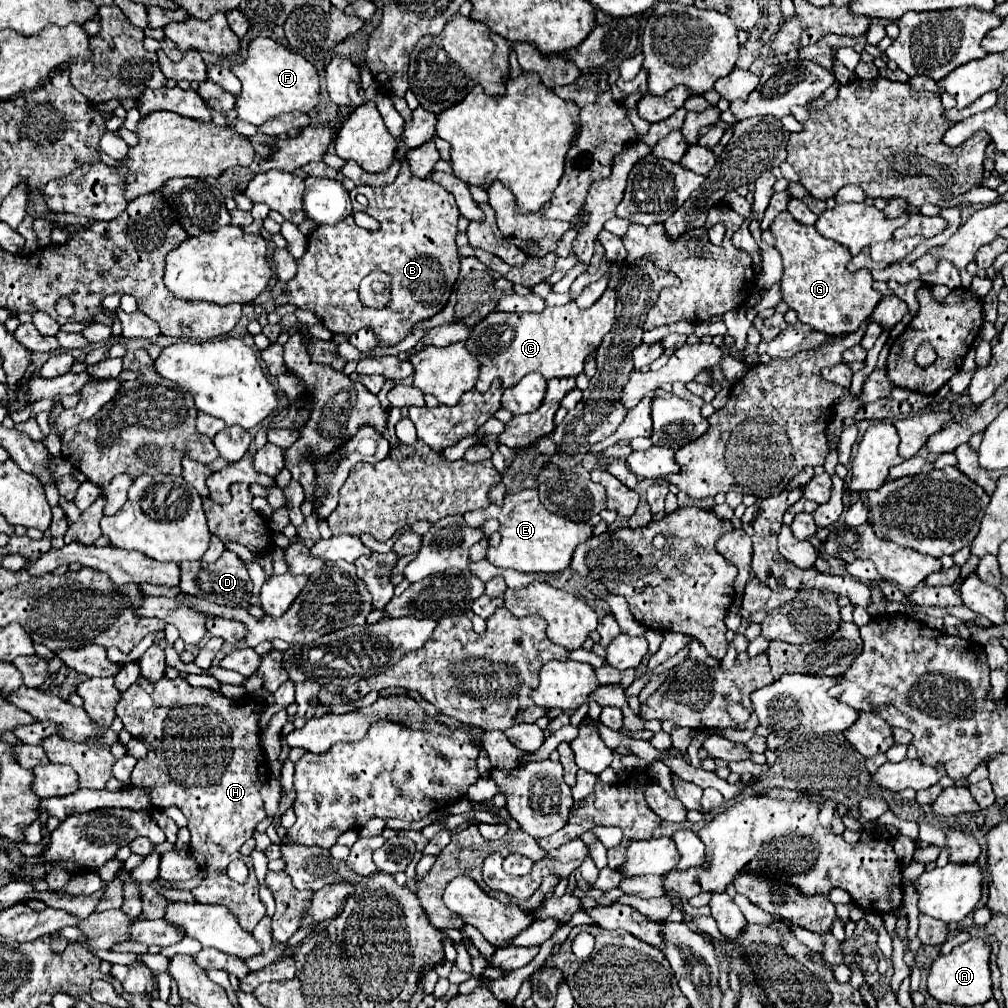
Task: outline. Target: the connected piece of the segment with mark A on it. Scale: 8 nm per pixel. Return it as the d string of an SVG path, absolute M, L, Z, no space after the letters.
M972 937L966 943L952 949L950 955L938 955L928 975L928 993L938 1003L950 1005L982 1005L992 999L990 983L990 943L984 937Z

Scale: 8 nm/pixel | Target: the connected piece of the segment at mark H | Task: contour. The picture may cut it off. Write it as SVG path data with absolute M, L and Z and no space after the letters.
M140 677L126 693L122 693L122 701L116 709L116 715L122 719L124 729L138 737L146 747L150 747L150 753L146 759L140 759L130 775L132 785L150 789L152 803L158 809L164 807L178 807L188 817L188 831L190 831L190 855L198 861L200 875L204 877L200 887L192 891L198 903L210 903L210 905L224 905L234 917L238 917L240 925L246 931L252 931L256 923L266 915L266 907L260 901L258 895L258 879L254 875L254 869L250 867L250 881L244 885L232 881L228 875L224 877L224 865L232 859L244 859L240 855L240 847L244 841L252 837L254 827L266 817L264 803L260 797L260 787L268 781L268 761L262 755L260 749L260 715L262 709L258 703L246 703L236 705L234 701L256 701L254 697L240 697L240 699L228 699L218 691L206 689L206 687L192 687L186 679L162 679L158 683L144 681Z

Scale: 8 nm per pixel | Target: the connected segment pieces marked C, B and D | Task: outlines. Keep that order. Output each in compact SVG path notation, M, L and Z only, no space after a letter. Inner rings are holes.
M612 289L588 309L578 309L574 301L562 307L546 307L542 313L490 313L476 327L466 341L470 353L480 361L480 377L476 389L488 389L492 379L502 379L502 387L516 385L526 373L540 371L544 379L578 377L590 353L598 349L602 337L614 323L616 295Z
M402 161L400 173L392 185L354 189L352 191L352 205L354 205L354 211L364 211L370 217L378 219L382 225L380 231L370 233L370 231L360 229L354 223L352 215L336 225L320 225L314 233L308 235L308 249L306 249L304 257L298 259L296 277L288 283L278 281L272 295L274 295L276 305L292 303L300 309L312 311L318 319L324 321L324 325L332 333L352 335L352 333L360 331L362 327L372 327L378 343L384 347L392 347L396 343L400 343L414 329L416 323L434 317L448 303L452 287L454 287L454 283L458 279L458 271L460 271L458 247L454 241L456 233L458 233L456 223L458 223L460 213L458 213L454 197L444 187L438 187L432 179L414 177L410 173L408 161ZM358 191L366 193L366 197L370 201L368 207L362 207L356 203L354 197ZM372 271L384 271L392 277L392 301L384 309L368 309L358 301L358 285Z
M224 551L216 563L204 563L204 561L194 561L194 563L182 563L180 565L180 589L186 595L196 595L196 597L206 597L212 603L218 605L228 605L228 607L242 607L250 609L252 605L252 579L248 575L246 563L240 561L240 557L232 551Z

